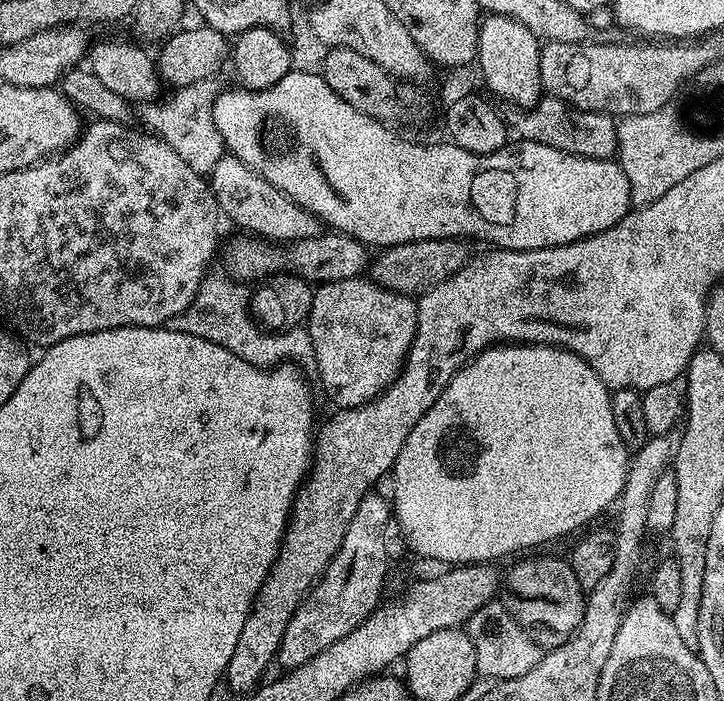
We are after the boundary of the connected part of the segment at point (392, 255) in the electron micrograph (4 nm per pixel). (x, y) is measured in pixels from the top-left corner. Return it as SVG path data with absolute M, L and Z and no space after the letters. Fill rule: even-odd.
M411 240L405 244L395 244L393 248L385 248L380 256L371 261L370 278L378 286L403 296L419 298L434 286L446 282L470 259L469 245L459 240Z

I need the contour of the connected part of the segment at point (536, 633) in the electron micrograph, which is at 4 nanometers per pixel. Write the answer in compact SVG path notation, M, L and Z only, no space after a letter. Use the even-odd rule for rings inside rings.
M540 554L517 559L517 564L508 573L503 573L502 600L509 614L530 638L534 638L540 649L551 650L569 640L582 622L586 592L580 587L578 578L574 578L574 570L567 559L536 555Z

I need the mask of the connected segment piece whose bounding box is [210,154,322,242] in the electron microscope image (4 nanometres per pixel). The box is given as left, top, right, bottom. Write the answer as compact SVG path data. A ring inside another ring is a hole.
M225 154L212 167L210 187L221 213L227 219L229 216L245 233L269 242L295 242L321 235L322 222L318 217L298 206L298 202L282 194L282 190L266 182L266 178L250 170L250 166L241 164L236 156Z

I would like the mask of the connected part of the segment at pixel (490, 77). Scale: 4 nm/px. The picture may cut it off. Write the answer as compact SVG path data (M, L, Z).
M485 15L480 21L475 63L480 64L480 76L489 88L487 91L497 101L505 100L506 103L512 104L508 106L513 109L533 108L542 95L538 70L541 47L541 41L536 39L530 29L522 26L522 22L509 16Z

